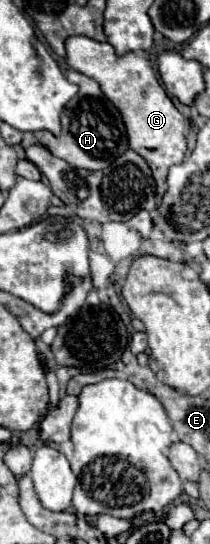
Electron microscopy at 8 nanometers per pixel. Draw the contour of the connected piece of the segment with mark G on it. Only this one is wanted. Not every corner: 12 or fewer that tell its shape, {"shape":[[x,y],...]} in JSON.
{"shape":[[83,35],[71,69],[119,109],[157,197],[187,151],[187,119],[149,61]]}

